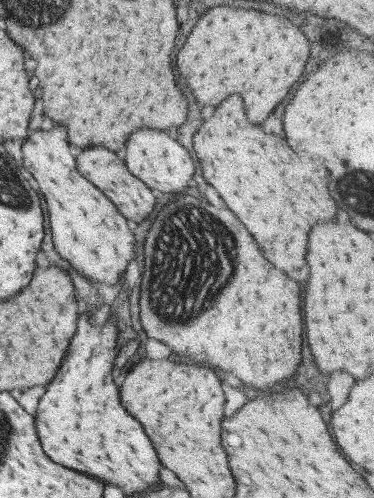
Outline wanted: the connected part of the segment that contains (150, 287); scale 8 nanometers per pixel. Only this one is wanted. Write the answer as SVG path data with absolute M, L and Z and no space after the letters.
M179 195L173 203L163 206L147 233L141 281L143 329L151 339L163 341L177 355L189 357L193 363L213 365L225 373L233 373L253 389L269 389L297 371L303 359L301 287L269 265L259 245L229 209L217 209L191 195Z

